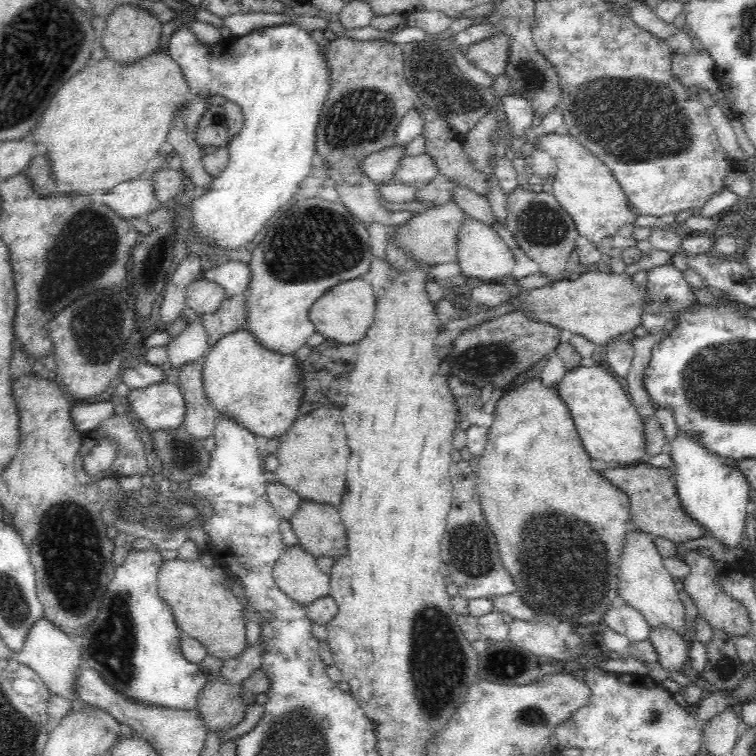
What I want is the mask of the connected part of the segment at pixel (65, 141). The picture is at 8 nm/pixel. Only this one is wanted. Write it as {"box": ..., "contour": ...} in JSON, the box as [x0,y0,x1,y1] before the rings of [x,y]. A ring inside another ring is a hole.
{"box":[26,49,189,197],"contour":[[[159,49],[156,53],[138,62],[132,62],[132,64],[118,64],[109,58],[104,58],[93,65],[90,64],[80,69],[76,74],[72,75],[70,80],[60,86],[54,98],[48,103],[47,109],[42,113],[43,117],[32,127],[26,139],[36,144],[36,148],[42,150],[42,153],[47,154],[48,161],[50,161],[51,176],[60,184],[68,184],[70,193],[86,197],[92,196],[94,192],[102,192],[104,194],[108,188],[112,188],[121,182],[136,179],[144,174],[148,161],[166,147],[166,135],[176,109],[189,99],[188,87],[180,67],[168,56],[167,49]]]}

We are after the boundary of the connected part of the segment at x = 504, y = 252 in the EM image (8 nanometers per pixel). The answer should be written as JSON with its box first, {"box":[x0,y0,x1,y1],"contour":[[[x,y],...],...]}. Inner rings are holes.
{"box":[456,217,515,282],"contour":[[[466,217],[459,226],[456,235],[456,261],[465,279],[480,278],[488,282],[496,282],[502,276],[509,275],[515,265],[509,247],[490,225],[474,218]]]}

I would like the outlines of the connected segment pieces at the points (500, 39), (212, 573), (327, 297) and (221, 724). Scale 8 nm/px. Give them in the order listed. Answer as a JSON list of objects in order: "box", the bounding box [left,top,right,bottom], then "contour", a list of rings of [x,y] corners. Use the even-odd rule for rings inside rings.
[{"box":[466,35,510,78],"contour":[[[494,35],[466,47],[468,62],[494,78],[503,74],[505,69],[507,46],[510,39],[506,35]]]},{"box":[157,559,247,661],"contour":[[[164,559],[160,563],[160,568],[157,574],[157,593],[159,594],[159,599],[171,610],[174,622],[176,623],[177,628],[179,628],[180,631],[185,632],[186,634],[189,634],[192,638],[196,639],[197,642],[200,642],[200,645],[204,647],[206,650],[206,653],[208,655],[212,655],[214,658],[219,658],[222,661],[230,660],[230,658],[238,658],[238,656],[242,655],[246,648],[246,642],[245,642],[245,626],[247,622],[244,620],[243,617],[243,608],[240,604],[240,601],[238,601],[238,598],[232,594],[232,591],[227,589],[224,586],[224,581],[222,580],[225,577],[230,577],[224,569],[222,569],[219,565],[215,565],[214,568],[206,568],[204,567],[200,561],[192,560],[192,561],[184,561],[181,559]]]},{"box":[307,277,375,344],"contour":[[[356,277],[331,286],[322,296],[312,302],[307,317],[310,322],[313,322],[315,330],[320,334],[342,344],[352,344],[361,341],[372,326],[375,304],[371,284],[360,277]]]},{"box":[197,680,247,734],"contour":[[[221,680],[208,681],[200,691],[197,698],[197,709],[199,717],[203,720],[206,734],[217,731],[227,731],[236,726],[244,716],[247,705],[242,703],[240,695],[243,693],[240,684],[224,684]]]}]

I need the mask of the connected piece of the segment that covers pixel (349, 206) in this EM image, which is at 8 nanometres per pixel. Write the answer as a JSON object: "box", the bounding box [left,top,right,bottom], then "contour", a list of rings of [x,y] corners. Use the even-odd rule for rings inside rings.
{"box":[315,37,418,228],"contour":[[[337,37],[325,52],[328,75],[326,98],[315,130],[315,149],[333,168],[328,171],[339,194],[338,201],[364,226],[383,224],[394,228],[412,215],[381,206],[377,183],[364,176],[360,162],[367,154],[394,145],[394,131],[400,119],[418,103],[414,89],[406,82],[401,45],[387,40],[352,40]]]}

